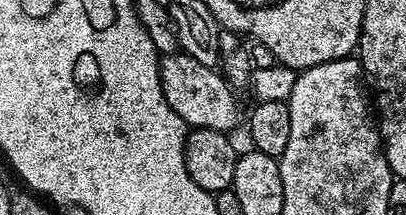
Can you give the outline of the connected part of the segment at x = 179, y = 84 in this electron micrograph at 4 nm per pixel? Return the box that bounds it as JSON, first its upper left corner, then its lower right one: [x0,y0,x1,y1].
[158,53,238,132]

